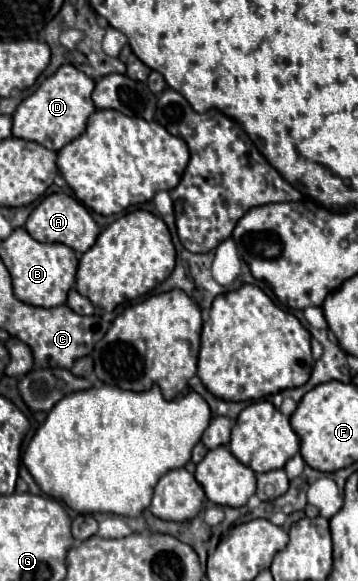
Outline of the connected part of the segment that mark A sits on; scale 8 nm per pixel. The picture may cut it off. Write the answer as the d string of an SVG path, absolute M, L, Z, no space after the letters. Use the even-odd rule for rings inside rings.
M52 193L46 199L42 199L42 203L30 213L28 221L26 221L26 231L42 243L62 243L72 247L76 253L86 253L98 239L100 229L96 225L96 221L92 219L92 215L88 213L88 209L76 201L70 195L64 193Z

